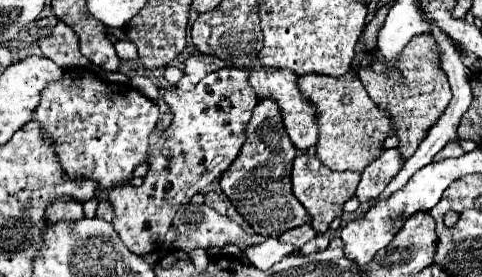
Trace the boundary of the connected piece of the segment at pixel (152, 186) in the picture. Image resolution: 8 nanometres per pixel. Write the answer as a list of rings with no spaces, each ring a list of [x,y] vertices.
[[[224,67],[220,71],[208,73],[192,91],[168,91],[164,99],[172,111],[172,127],[168,131],[164,151],[150,163],[150,169],[142,187],[124,183],[110,191],[110,205],[114,207],[112,225],[116,233],[120,235],[120,239],[124,241],[124,245],[136,255],[144,255],[154,249],[160,249],[178,207],[188,203],[192,195],[200,193],[206,185],[210,185],[216,177],[220,177],[230,167],[230,163],[236,159],[246,139],[244,135],[246,123],[250,121],[252,109],[258,103],[256,93],[248,85],[248,69],[236,69],[236,67]]]

